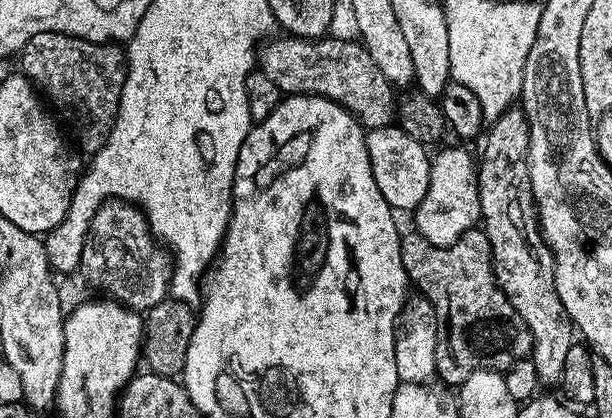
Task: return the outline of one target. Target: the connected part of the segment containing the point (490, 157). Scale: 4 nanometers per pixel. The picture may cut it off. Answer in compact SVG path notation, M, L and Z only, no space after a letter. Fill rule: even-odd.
M511 107L505 113L501 113L489 129L485 134L487 137L486 146L482 149L482 161L480 157L476 168L478 170L478 198L482 212L480 221L484 226L484 232L492 251L494 277L504 291L508 303L516 307L520 319L524 319L532 335L534 342L529 359L535 365L539 382L543 386L554 387L560 379L560 371L564 371L568 350L576 344L576 330L568 311L564 311L564 303L560 303L560 295L556 291L554 282L554 256L550 246L542 237L542 229L538 225L538 211L534 207L530 182L530 124L521 107Z

